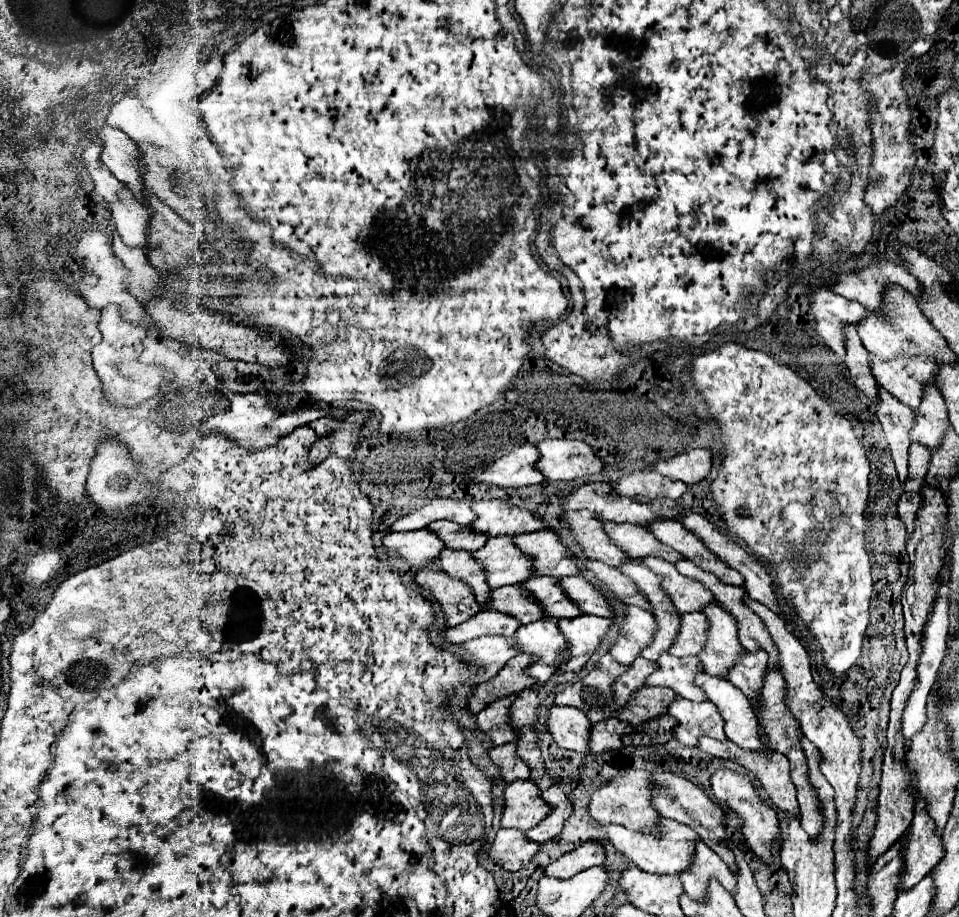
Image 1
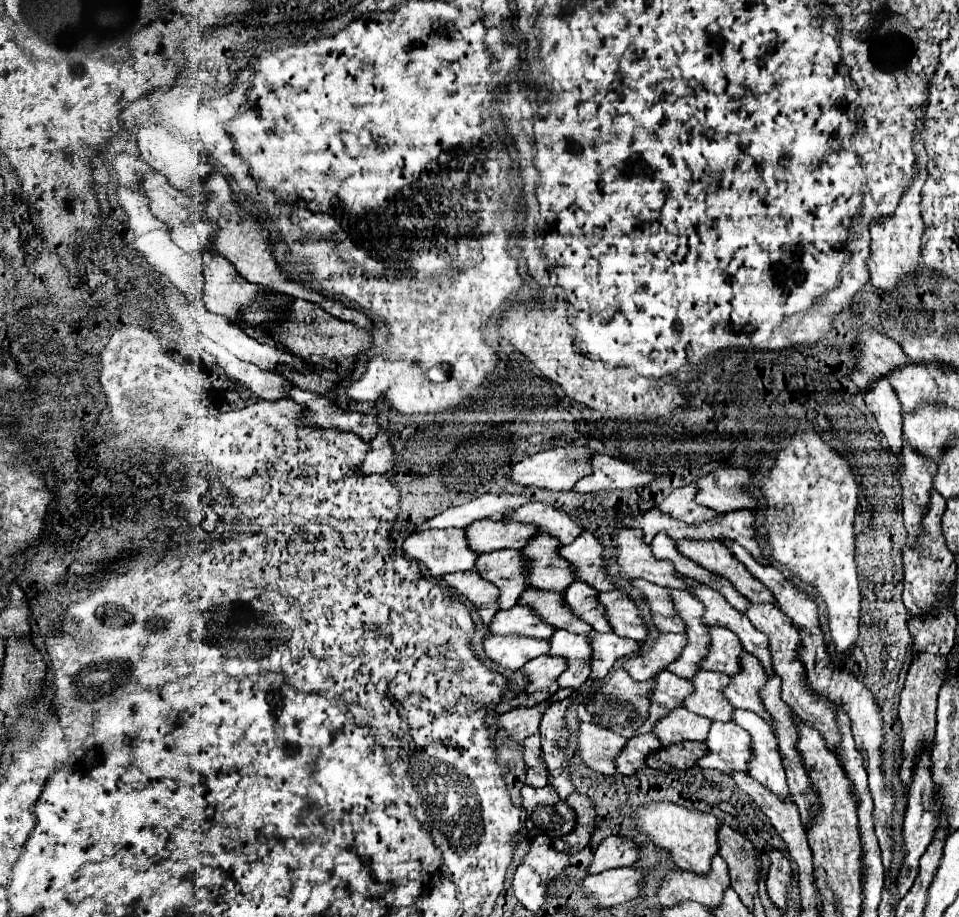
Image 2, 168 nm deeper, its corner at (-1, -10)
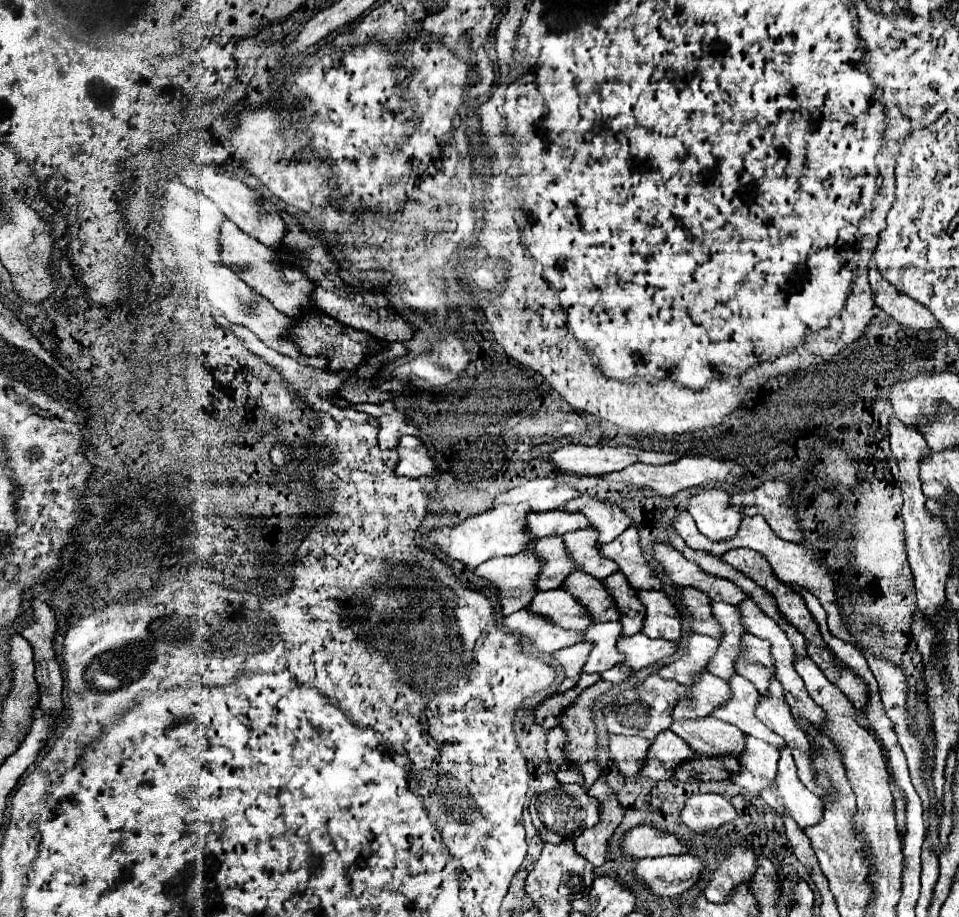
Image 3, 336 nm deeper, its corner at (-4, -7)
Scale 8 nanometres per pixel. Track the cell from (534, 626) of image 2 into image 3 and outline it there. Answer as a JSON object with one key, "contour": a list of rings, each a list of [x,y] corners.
{"contour":[[[561,589],[539,591],[525,609],[535,615],[543,615],[553,625],[559,625],[563,629],[583,631],[591,625],[587,611],[573,599],[573,595]]]}

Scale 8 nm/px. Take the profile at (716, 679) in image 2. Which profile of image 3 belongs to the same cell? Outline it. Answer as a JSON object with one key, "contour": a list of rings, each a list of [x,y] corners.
{"contour":[[[733,675],[729,681],[731,687],[731,699],[725,701],[723,705],[715,707],[711,711],[713,717],[733,723],[735,727],[739,727],[743,733],[753,735],[757,739],[763,739],[767,743],[771,743],[773,747],[781,749],[785,747],[785,741],[781,737],[777,737],[773,731],[769,731],[755,715],[753,715],[753,707],[757,705],[757,695],[759,691],[753,687],[753,683],[749,683],[745,677],[741,675]]]}

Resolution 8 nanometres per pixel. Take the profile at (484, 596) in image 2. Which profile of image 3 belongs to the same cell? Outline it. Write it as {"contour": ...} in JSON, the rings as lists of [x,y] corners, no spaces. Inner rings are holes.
{"contour":[[[513,555],[513,557],[493,557],[473,571],[479,579],[485,579],[495,585],[499,593],[501,613],[511,615],[525,607],[525,603],[537,593],[533,591],[533,575],[537,575],[537,559],[529,559],[529,555]],[[527,577],[527,583],[521,583]]]}

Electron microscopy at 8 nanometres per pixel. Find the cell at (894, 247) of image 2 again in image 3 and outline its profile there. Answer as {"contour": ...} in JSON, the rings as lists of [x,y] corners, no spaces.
{"contour":[[[871,257],[871,263],[869,263],[869,283],[875,293],[875,303],[883,307],[901,325],[913,331],[929,331],[929,329],[939,327],[937,319],[933,319],[931,311],[925,305],[901,293],[883,277],[883,273],[875,265],[875,257]]]}

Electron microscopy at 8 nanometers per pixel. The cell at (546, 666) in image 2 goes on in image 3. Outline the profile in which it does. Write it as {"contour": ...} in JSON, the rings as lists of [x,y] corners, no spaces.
{"contour":[[[577,643],[577,645],[571,645],[571,647],[551,653],[551,657],[559,661],[559,665],[565,673],[565,679],[557,687],[557,693],[563,693],[577,683],[577,679],[581,677],[581,667],[585,665],[585,659],[589,655],[589,647],[591,647],[591,643]]]}

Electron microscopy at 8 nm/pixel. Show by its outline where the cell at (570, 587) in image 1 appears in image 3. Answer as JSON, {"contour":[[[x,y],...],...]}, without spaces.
{"contour":[[[637,591],[637,597],[645,607],[641,633],[651,639],[677,641],[681,637],[681,621],[669,597],[663,591]]]}

